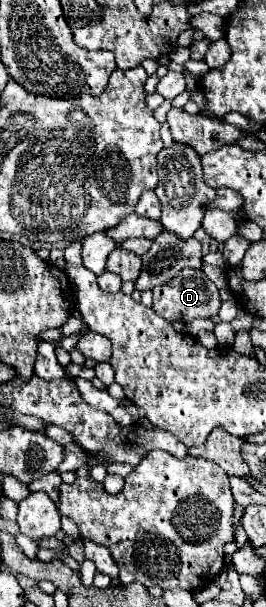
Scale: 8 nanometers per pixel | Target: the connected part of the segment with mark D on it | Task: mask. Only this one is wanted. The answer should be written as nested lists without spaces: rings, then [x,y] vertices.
[[[184,268],[176,278],[172,278],[162,286],[156,286],[152,292],[154,292],[154,306],[152,306],[154,312],[168,322],[180,320],[188,324],[194,318],[216,316],[220,310],[220,296],[218,296],[216,284],[202,270],[196,270],[196,268]]]

